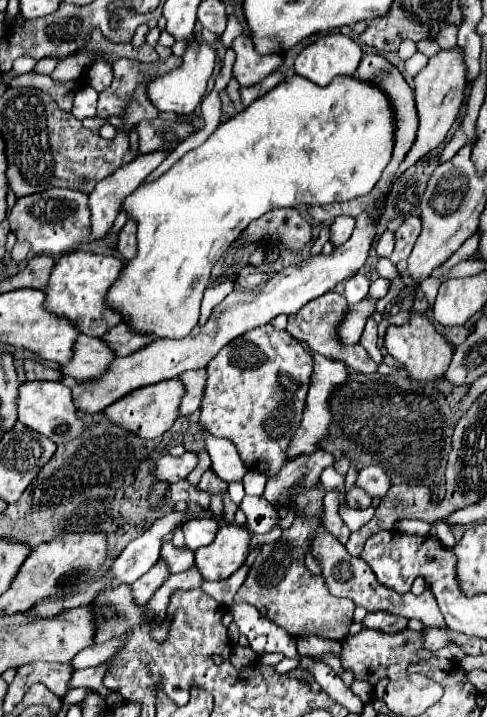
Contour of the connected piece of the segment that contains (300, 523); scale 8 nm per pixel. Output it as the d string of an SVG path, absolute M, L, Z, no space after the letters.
M296 516L288 530L282 530L282 536L272 544L262 544L260 554L256 556L250 572L236 592L236 602L248 602L258 612L284 628L292 636L316 634L328 640L344 640L354 616L354 602L346 598L336 598L328 592L324 576L314 576L306 564L304 556L310 550L312 540L316 538L318 522L312 518Z

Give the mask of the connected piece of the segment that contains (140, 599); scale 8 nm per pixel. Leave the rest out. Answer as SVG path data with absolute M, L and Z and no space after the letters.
M158 562L158 564L154 564L144 576L140 576L130 588L132 588L132 598L134 598L134 602L138 604L138 606L144 606L150 598L152 598L152 594L162 586L162 582L168 578L170 574L168 574L168 568L166 568L166 564L162 564L162 562Z

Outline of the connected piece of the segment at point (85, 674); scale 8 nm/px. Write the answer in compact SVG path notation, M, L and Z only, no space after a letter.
M104 662L104 664L96 666L96 668L76 670L74 676L72 676L72 680L70 680L70 686L72 686L72 688L76 688L76 686L86 686L86 688L94 688L94 690L104 688L104 686L102 686L102 678L104 678L108 666L110 666L110 662Z

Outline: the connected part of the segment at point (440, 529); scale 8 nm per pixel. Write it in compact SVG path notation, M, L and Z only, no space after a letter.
M438 522L438 524L434 524L434 532L438 534L438 538L448 546L448 548L452 548L452 546L456 546L456 538L454 538L454 534L452 534L452 530L442 522Z

